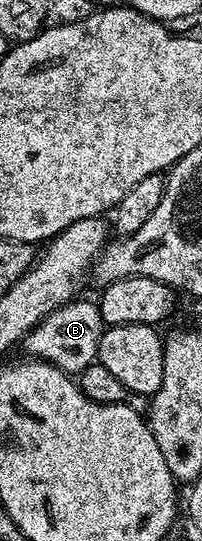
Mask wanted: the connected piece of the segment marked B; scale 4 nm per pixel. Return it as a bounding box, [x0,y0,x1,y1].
[22,299,106,375]

